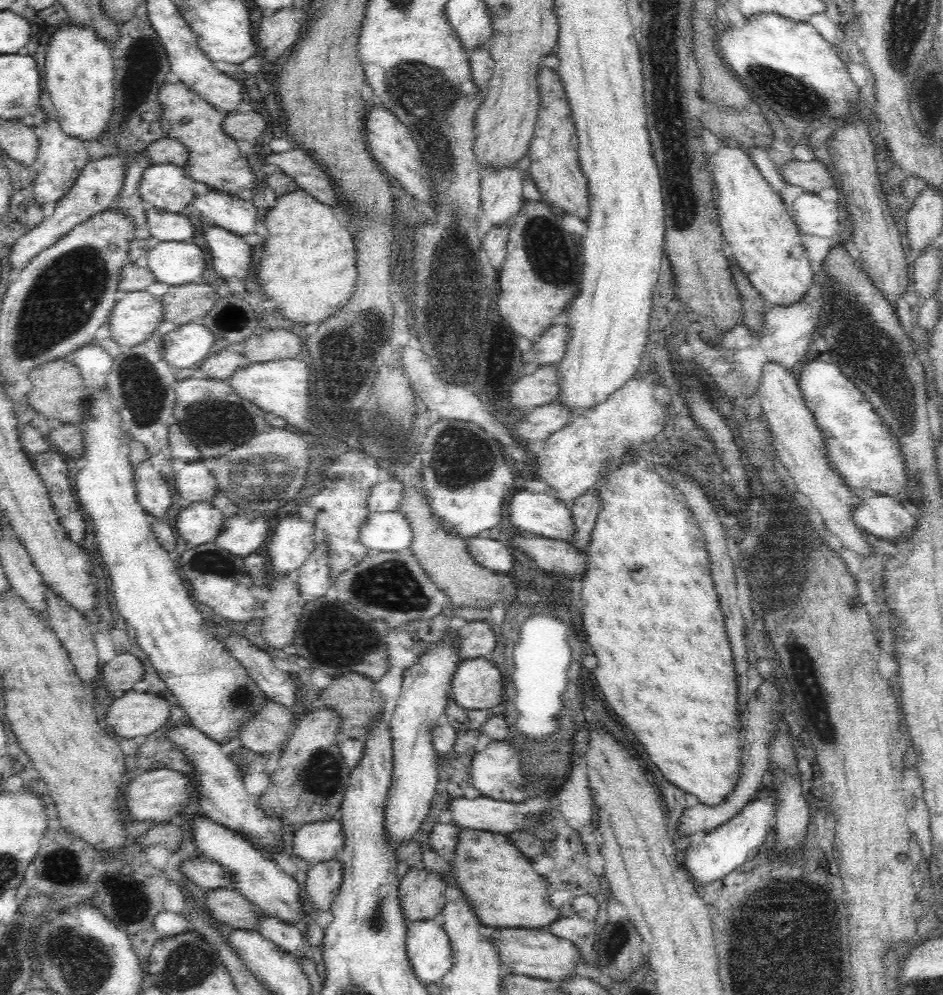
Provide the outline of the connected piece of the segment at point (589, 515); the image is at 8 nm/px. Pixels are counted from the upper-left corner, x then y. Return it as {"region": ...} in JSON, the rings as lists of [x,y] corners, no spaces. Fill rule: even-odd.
{"region":[[[597,488],[588,490],[584,496],[575,501],[570,511],[572,511],[572,525],[574,525],[574,532],[572,536],[566,540],[570,543],[577,552],[585,554],[590,544],[590,534],[596,522],[596,514],[600,508],[600,501],[598,501]]]}

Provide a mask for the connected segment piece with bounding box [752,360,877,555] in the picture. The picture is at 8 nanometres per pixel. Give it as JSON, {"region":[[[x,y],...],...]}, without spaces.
{"region":[[[772,360],[762,366],[762,376],[752,396],[760,399],[762,416],[768,424],[771,445],[776,449],[778,460],[796,483],[796,500],[802,506],[812,506],[822,516],[824,528],[834,532],[842,540],[843,549],[854,550],[858,555],[870,555],[877,549],[874,543],[868,545],[865,533],[854,525],[852,508],[859,500],[854,496],[838,473],[830,469],[824,440],[816,427],[812,414],[804,405],[798,389],[798,381],[790,369]]]}

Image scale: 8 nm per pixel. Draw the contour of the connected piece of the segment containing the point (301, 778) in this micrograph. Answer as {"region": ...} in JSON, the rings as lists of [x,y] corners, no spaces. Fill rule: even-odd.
{"region":[[[321,707],[313,713],[305,712],[304,718],[294,725],[288,740],[285,741],[279,754],[276,754],[276,768],[272,770],[272,774],[268,774],[269,784],[258,796],[258,806],[266,817],[278,819],[282,825],[283,820],[286,820],[286,823],[292,825],[294,833],[305,824],[338,817],[351,772],[351,768],[342,760],[336,742],[338,724],[340,719],[336,711]]]}

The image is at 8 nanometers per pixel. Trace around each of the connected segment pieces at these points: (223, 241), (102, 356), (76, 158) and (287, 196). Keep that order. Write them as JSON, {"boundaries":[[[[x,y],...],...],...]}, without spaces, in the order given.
{"boundaries":[[[[204,222],[200,224],[216,272],[224,278],[246,278],[252,260],[252,247],[241,236],[219,226],[208,226]]],[[[85,343],[68,356],[64,356],[78,368],[82,382],[87,390],[107,388],[106,376],[112,362],[111,356],[100,345]]],[[[44,118],[42,124],[34,124],[33,128],[39,135],[37,157],[37,177],[34,185],[36,202],[48,204],[57,200],[68,192],[68,188],[76,182],[76,178],[84,165],[88,162],[88,154],[84,147],[84,140],[66,134],[56,118]]],[[[275,171],[265,181],[277,199],[264,220],[268,234],[256,269],[259,287],[264,291],[264,297],[276,304],[277,312],[286,320],[294,324],[322,323],[335,315],[352,296],[356,284],[356,247],[352,234],[332,207],[320,203],[304,191],[296,190],[296,183],[284,173]]]]}

